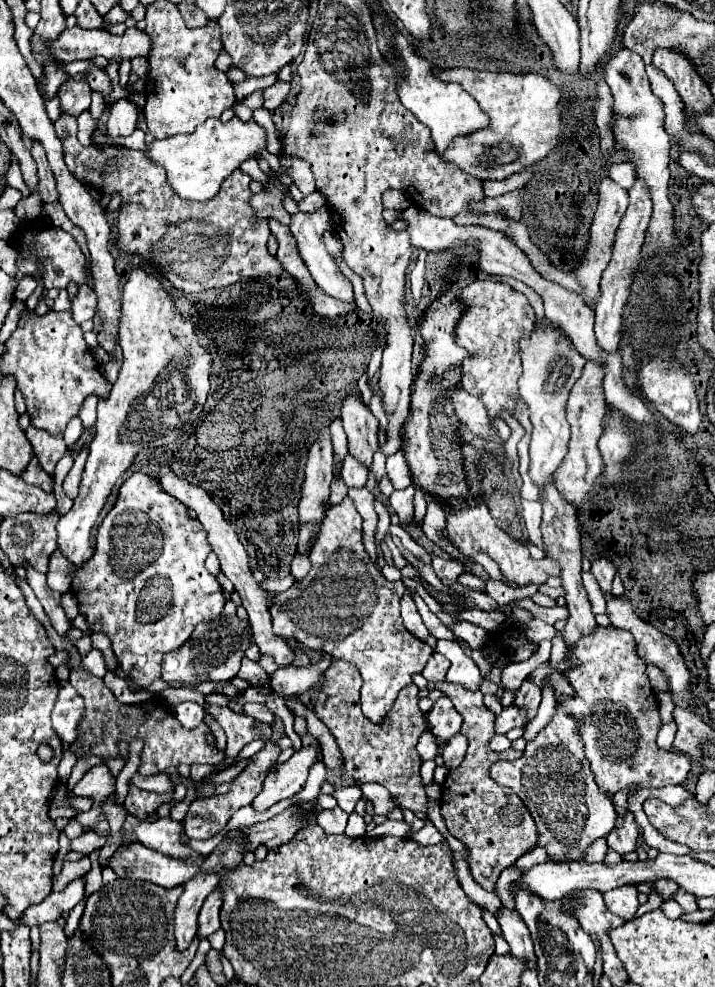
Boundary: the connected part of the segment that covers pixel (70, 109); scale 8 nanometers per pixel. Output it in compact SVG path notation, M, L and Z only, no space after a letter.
M68 79L58 89L58 99L60 99L62 113L80 115L80 113L88 111L88 107L90 107L90 87L84 81Z

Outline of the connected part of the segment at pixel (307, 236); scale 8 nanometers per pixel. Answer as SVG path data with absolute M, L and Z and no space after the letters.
M320 207L316 213L300 213L300 211L298 211L296 215L292 215L290 233L294 235L296 245L298 245L298 253L300 253L302 261L306 263L306 267L308 267L312 279L316 281L316 285L318 285L324 293L328 293L328 295L332 295L332 297L336 297L336 299L340 299L340 301L354 303L352 283L338 271L338 267L336 267L332 255L326 251L324 241L322 241L322 233L324 233L330 225L332 225L332 215L330 215L330 209L328 209L328 207Z

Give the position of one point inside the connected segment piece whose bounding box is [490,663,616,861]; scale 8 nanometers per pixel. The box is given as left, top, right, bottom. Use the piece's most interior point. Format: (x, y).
(554, 780)

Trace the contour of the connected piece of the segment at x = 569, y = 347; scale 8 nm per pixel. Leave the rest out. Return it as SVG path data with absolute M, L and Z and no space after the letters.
M546 319L534 323L532 333L520 343L524 373L518 379L518 393L530 409L530 421L534 425L530 441L530 477L538 487L556 471L564 453L568 453L570 425L566 421L566 403L572 385L580 379L586 359L574 349L572 341L562 333L562 329Z

